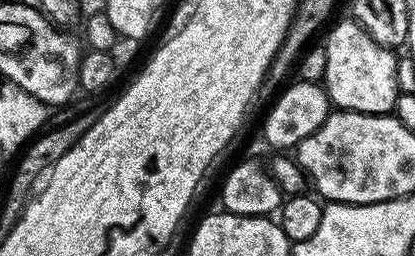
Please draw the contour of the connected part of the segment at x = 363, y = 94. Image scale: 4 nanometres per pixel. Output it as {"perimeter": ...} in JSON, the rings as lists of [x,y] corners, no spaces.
{"perimeter":[[[353,19],[341,21],[337,26],[335,25],[328,30],[329,38],[324,38],[323,41],[327,55],[327,71],[323,86],[330,102],[337,109],[350,109],[356,113],[392,114],[399,92],[398,54],[377,43],[368,31]]]}

